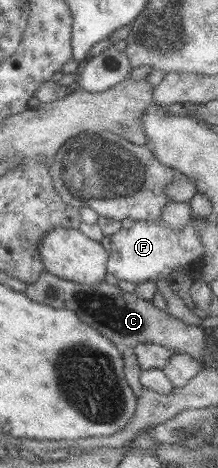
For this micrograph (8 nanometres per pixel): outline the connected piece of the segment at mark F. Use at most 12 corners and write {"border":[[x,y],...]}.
{"border":[[195,219],[103,235],[106,272],[133,284],[202,258]]}

